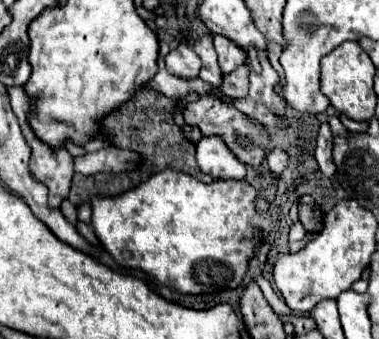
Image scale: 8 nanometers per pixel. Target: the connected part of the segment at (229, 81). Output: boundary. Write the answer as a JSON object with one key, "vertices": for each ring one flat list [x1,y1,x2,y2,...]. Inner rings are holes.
{"vertices":[[240,65,236,71,224,77,220,91,232,99,242,99,248,95,248,69,246,65]]}

